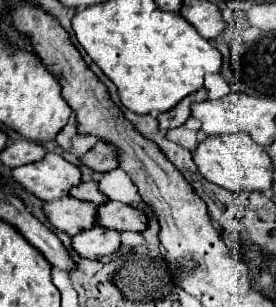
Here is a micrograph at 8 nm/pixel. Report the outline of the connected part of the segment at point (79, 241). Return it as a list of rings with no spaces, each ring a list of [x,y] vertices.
[[[101,225],[81,231],[73,237],[73,249],[87,259],[101,259],[121,249],[121,233],[103,229]]]

